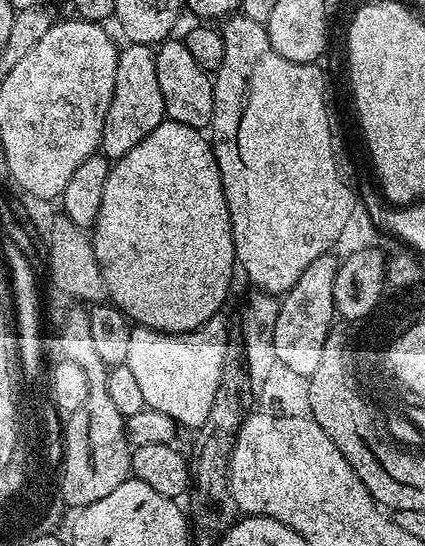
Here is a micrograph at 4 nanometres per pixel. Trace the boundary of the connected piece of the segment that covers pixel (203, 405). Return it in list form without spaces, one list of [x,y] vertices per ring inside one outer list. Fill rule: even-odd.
[[[217,315],[201,325],[199,329],[181,334],[163,333],[161,330],[138,326],[133,328],[125,365],[131,369],[138,382],[148,409],[171,416],[173,421],[184,429],[187,427],[196,430],[207,422],[212,401],[215,400],[216,389],[219,388],[219,379],[226,359],[227,340],[231,333],[231,327],[224,318],[224,315]]]

